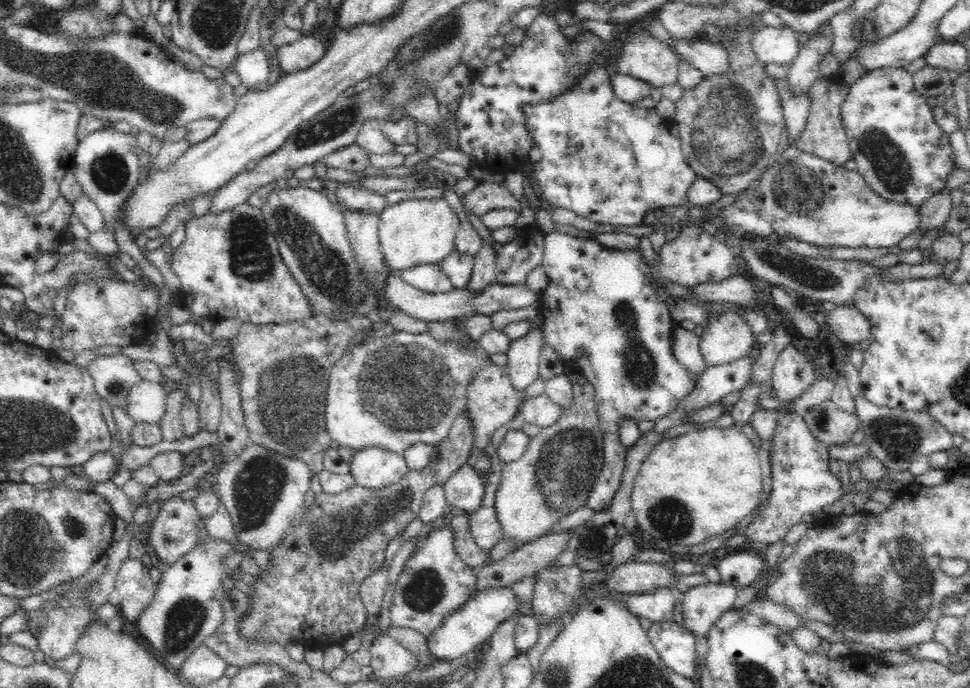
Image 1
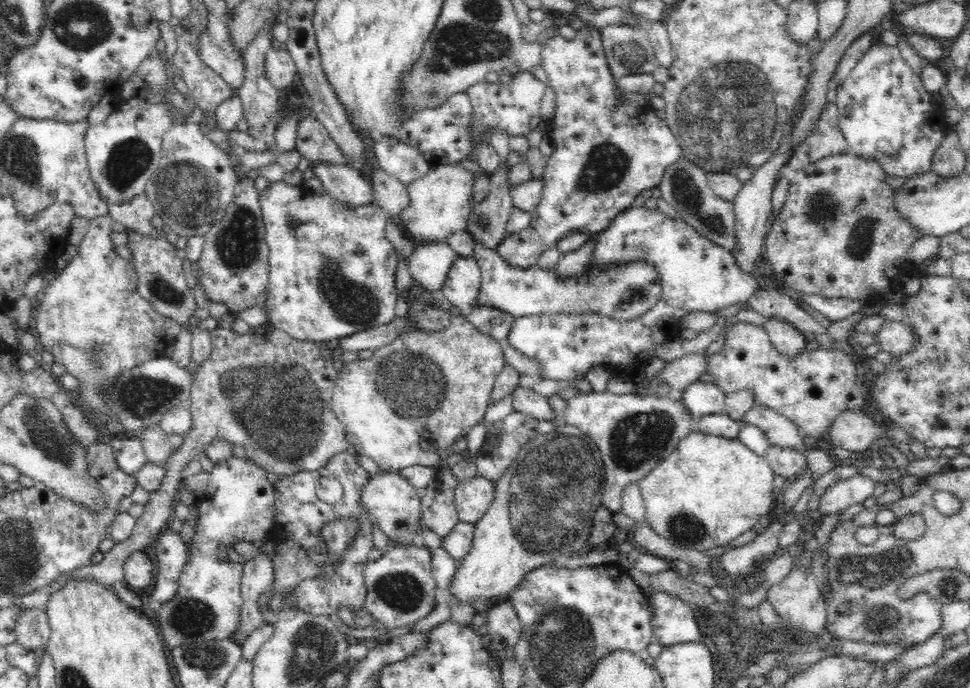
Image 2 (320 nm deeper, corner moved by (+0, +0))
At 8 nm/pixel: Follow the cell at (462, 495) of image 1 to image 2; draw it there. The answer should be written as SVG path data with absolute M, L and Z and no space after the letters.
M474 476L458 484L455 506L460 522L475 525L490 508L495 496L495 484L486 478Z

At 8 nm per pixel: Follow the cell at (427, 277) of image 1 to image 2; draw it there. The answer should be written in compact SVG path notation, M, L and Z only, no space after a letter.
M446 242L419 244L408 258L411 278L439 293L456 257L456 252Z

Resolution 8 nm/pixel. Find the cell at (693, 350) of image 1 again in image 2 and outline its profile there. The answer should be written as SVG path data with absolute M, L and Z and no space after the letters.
M694 381L683 390L681 398L695 418L725 410L725 394L714 383Z

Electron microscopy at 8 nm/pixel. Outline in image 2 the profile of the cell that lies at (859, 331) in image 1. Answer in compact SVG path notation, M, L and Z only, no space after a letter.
M886 321L877 331L875 342L880 344L881 350L898 356L910 352L918 343L915 332L905 321Z

